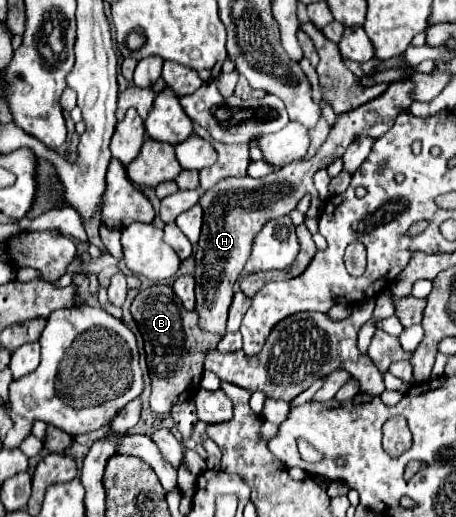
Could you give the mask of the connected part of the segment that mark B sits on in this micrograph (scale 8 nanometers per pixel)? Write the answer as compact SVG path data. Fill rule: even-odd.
M154 284L142 292L132 302L132 316L138 324L140 334L146 340L146 358L152 376L152 396L150 406L158 414L170 414L172 406L182 404L200 390L202 370L204 370L204 350L216 348L220 334L206 332L198 326L198 312L190 312L182 306L182 300L166 284Z

